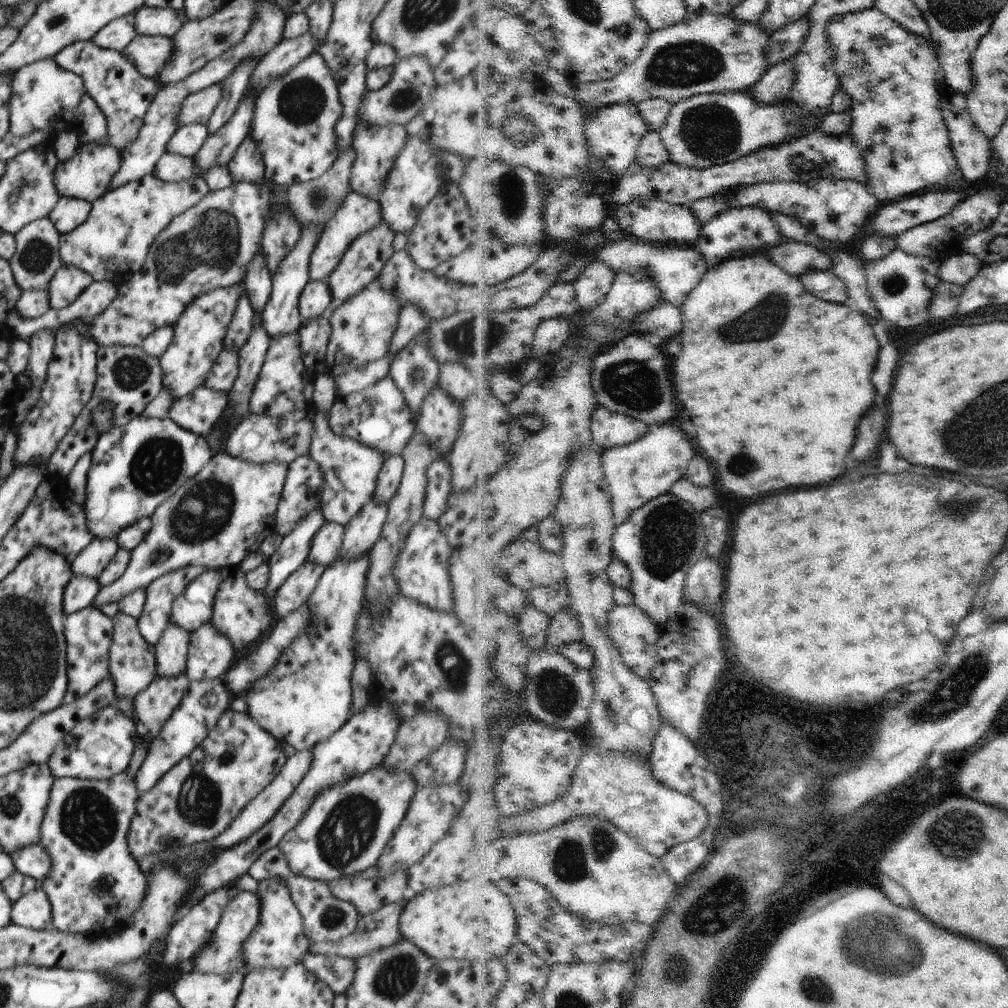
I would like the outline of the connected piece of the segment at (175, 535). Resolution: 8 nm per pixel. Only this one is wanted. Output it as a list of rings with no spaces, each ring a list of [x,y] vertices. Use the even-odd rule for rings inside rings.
[[[226,452],[214,453],[212,459],[192,479],[189,479],[170,499],[162,502],[152,514],[151,528],[131,552],[126,571],[110,585],[101,588],[94,607],[100,609],[110,601],[118,603],[137,589],[146,589],[154,580],[183,567],[204,567],[222,570],[240,566],[249,553],[255,552],[275,531],[275,513],[289,470],[288,463],[271,461],[255,464],[231,456]]]

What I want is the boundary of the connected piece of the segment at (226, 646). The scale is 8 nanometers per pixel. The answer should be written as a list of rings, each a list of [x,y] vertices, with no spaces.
[[[209,621],[190,632],[185,672],[189,680],[220,678],[234,662],[236,650],[228,636]]]

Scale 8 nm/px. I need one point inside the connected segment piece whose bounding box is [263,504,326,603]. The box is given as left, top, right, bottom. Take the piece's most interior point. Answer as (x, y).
(293, 552)

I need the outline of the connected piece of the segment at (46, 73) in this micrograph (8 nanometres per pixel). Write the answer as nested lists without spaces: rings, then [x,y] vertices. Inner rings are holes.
[[[44,58],[33,64],[24,66],[15,72],[12,82],[11,98],[9,103],[10,133],[13,136],[26,136],[33,130],[51,130],[53,133],[61,128],[74,126],[75,114],[78,104],[85,94],[84,82],[74,72],[61,68],[54,58]]]

